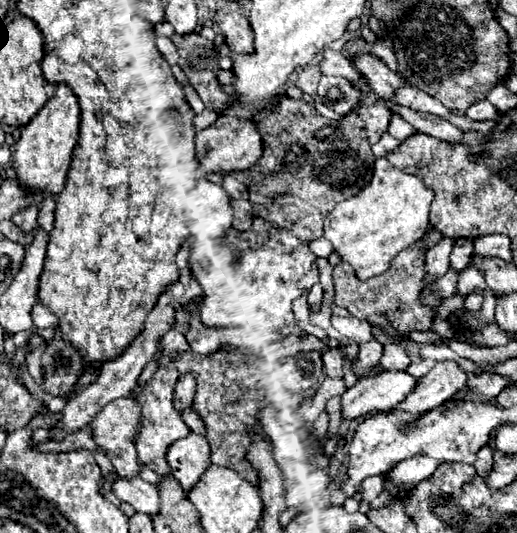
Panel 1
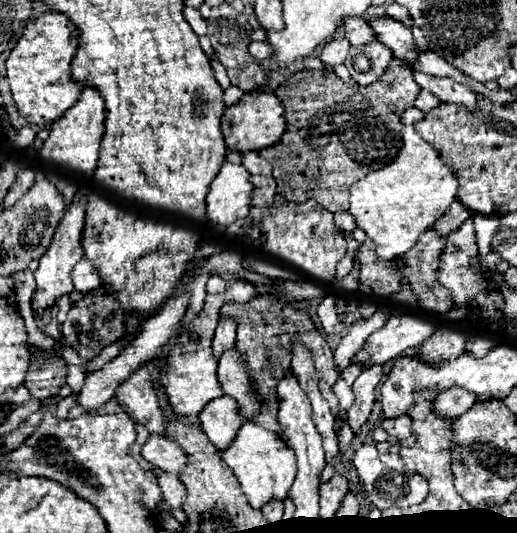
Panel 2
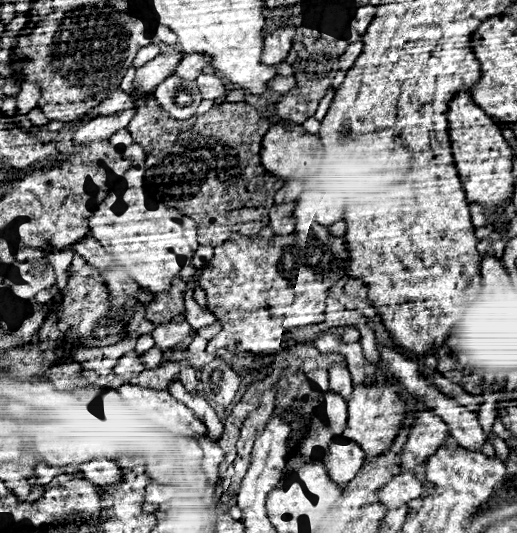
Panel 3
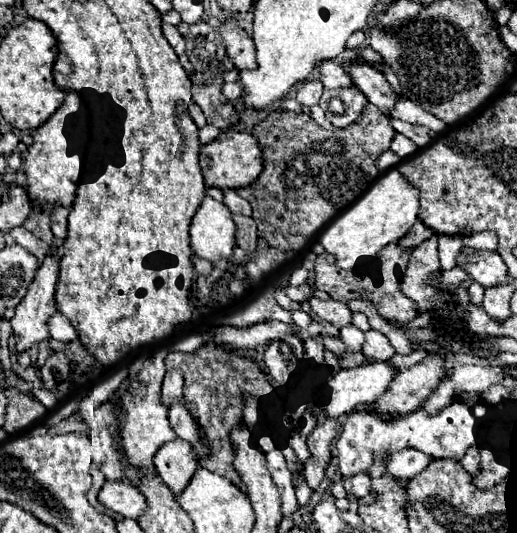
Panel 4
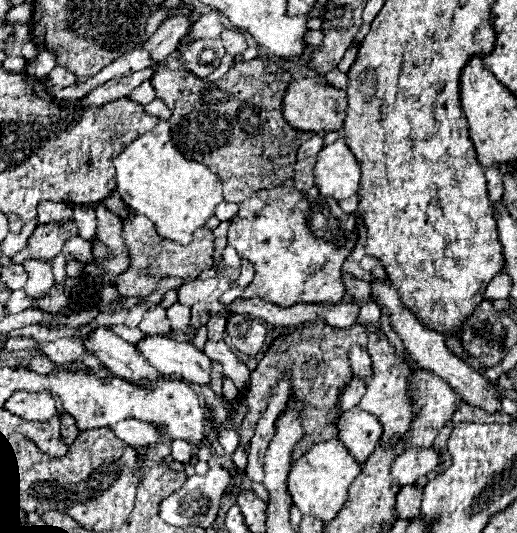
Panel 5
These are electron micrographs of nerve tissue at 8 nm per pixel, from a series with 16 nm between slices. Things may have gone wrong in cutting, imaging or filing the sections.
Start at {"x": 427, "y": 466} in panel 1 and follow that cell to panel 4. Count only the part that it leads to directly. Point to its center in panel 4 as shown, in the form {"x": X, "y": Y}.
{"x": 403, "y": 466}

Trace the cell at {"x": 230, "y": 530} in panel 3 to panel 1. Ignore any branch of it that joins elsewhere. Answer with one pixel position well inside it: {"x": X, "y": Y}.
{"x": 297, "y": 532}

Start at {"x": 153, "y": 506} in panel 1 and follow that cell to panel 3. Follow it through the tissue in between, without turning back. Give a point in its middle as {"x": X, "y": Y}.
{"x": 405, "y": 488}

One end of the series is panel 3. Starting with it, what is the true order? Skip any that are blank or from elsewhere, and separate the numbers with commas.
3, 2, 4, 5, 1

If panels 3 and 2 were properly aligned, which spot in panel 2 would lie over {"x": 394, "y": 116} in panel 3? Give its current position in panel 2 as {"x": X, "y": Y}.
{"x": 158, "y": 111}

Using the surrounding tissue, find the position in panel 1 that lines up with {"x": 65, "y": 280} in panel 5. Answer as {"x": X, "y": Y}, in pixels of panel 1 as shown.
{"x": 482, "y": 313}

